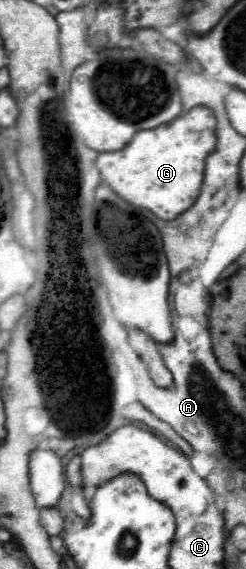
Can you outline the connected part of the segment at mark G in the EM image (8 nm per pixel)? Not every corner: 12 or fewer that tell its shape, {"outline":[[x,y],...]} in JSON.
{"outline":[[196,107],[100,153],[104,183],[170,221],[196,201],[216,119]]}

